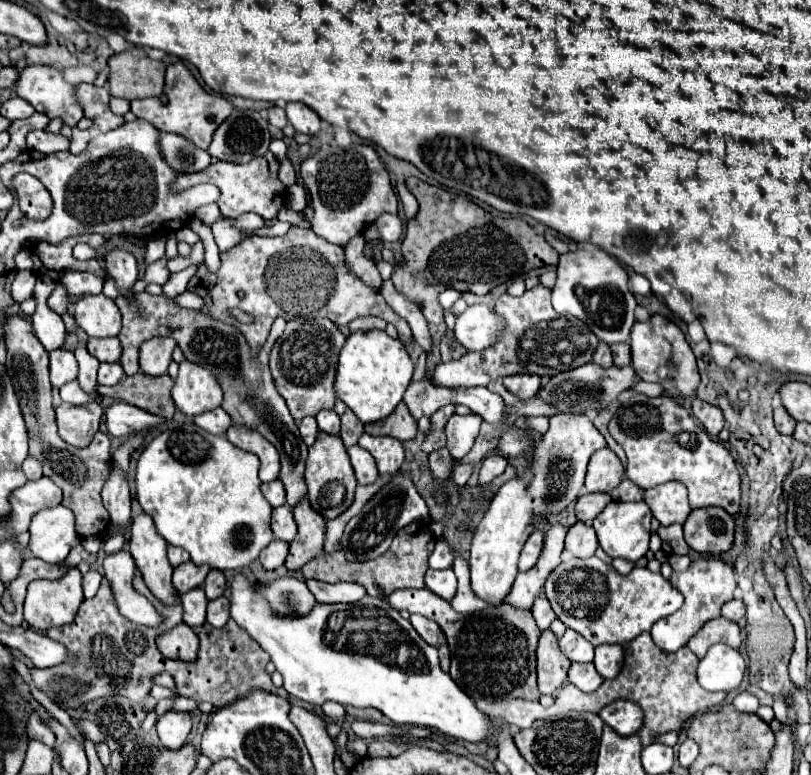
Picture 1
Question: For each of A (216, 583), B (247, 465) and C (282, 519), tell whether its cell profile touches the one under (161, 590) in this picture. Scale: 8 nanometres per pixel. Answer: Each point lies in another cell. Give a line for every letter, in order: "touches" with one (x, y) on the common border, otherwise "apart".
A: apart
B: touches (155, 527)
C: apart

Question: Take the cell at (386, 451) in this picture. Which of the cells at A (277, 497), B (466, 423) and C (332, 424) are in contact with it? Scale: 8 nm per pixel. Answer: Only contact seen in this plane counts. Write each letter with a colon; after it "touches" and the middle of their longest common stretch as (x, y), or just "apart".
A: apart
B: apart
C: apart

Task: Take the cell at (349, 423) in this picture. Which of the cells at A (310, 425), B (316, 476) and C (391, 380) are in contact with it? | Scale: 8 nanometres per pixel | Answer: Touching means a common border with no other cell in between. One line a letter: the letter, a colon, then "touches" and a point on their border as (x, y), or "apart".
A: apart
B: touches (342, 441)
C: touches (356, 416)

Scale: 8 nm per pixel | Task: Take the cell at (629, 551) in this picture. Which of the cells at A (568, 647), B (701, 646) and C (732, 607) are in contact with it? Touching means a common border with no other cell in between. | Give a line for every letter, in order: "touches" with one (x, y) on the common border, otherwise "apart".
A: apart
B: apart
C: apart

